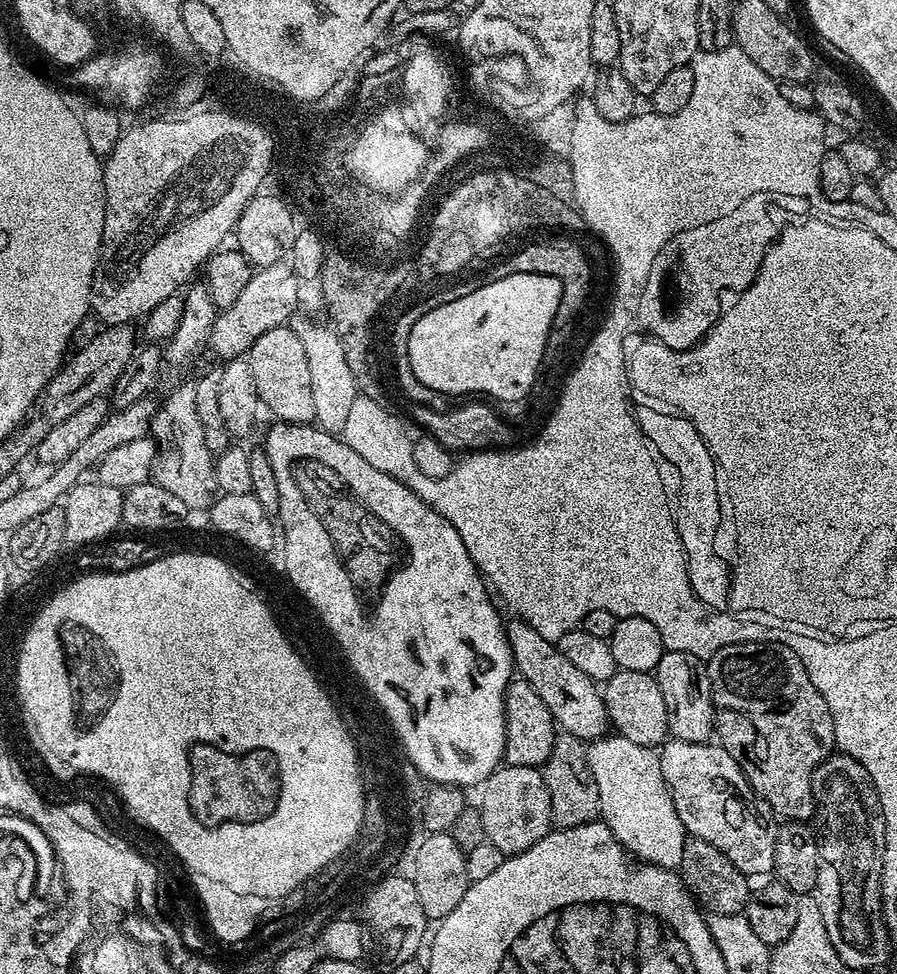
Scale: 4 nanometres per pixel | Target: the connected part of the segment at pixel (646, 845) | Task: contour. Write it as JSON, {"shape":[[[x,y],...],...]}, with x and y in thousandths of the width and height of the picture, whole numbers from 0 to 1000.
{"shape":[[[674,754],[656,764],[656,777],[662,803],[667,803],[669,838],[680,847],[689,864],[719,885],[757,892],[765,853],[738,799],[735,771],[711,766],[711,762],[702,762],[702,758],[690,754]]]}

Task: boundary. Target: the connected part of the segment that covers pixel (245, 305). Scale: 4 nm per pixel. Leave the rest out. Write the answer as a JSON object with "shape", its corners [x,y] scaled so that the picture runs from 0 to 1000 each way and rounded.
{"shape":[[[320,270],[287,276],[264,309],[249,317],[237,330],[233,358],[247,367],[247,370],[273,364],[292,343],[318,334],[327,325],[326,320],[332,312],[332,294],[334,287]]]}

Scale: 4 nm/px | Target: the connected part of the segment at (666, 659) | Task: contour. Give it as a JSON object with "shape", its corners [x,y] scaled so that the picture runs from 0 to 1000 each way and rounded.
{"shape":[[[746,669],[738,671],[730,688],[730,696],[738,708],[738,717],[742,717],[745,730],[745,746],[753,758],[783,763],[790,759],[794,752],[794,701],[786,679],[774,671]]]}

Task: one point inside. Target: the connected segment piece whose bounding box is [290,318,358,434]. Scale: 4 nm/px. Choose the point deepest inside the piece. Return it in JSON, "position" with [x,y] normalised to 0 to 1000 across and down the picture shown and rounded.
{"position":[372,397]}

